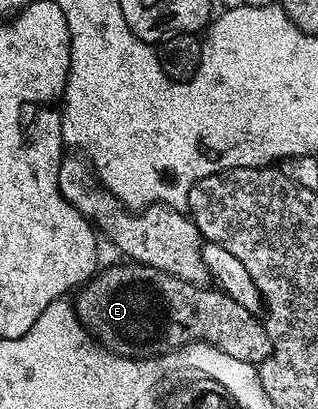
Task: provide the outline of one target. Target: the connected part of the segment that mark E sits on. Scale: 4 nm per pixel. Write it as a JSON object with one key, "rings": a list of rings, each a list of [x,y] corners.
{"rings":[[[120,261],[114,267],[98,270],[97,274],[76,292],[75,306],[81,323],[89,334],[96,337],[101,346],[119,355],[135,359],[147,359],[161,355],[161,343],[169,345],[203,342],[210,343],[215,349],[243,361],[260,365],[268,357],[273,346],[265,332],[265,324],[256,314],[233,301],[220,289],[209,285],[188,283],[171,273],[163,273],[154,267],[132,261]]]}

